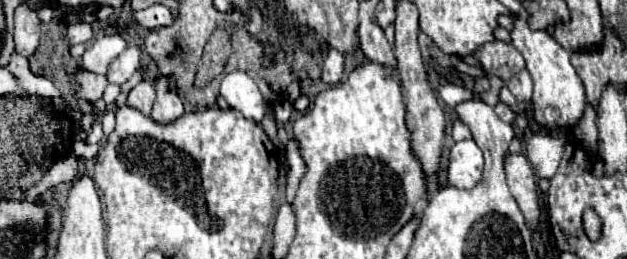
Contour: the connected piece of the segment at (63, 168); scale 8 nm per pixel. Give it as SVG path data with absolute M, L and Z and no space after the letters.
M66 156L62 160L58 160L50 172L36 184L32 186L28 192L26 192L26 198L30 202L34 202L36 198L40 198L42 194L46 194L50 188L62 184L62 182L72 182L76 176L78 176L78 162L76 162L76 156Z

